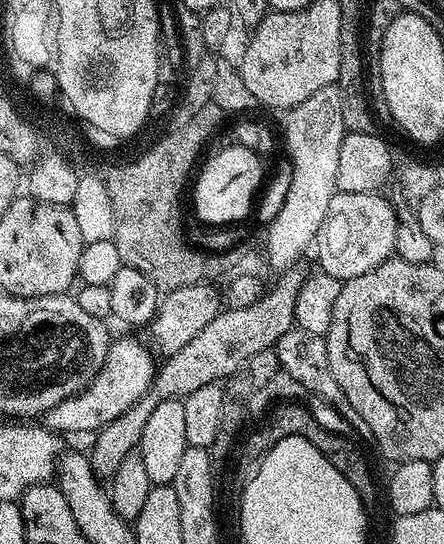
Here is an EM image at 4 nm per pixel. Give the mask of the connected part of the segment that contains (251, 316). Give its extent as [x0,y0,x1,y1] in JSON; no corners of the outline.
[90,264,307,476]

